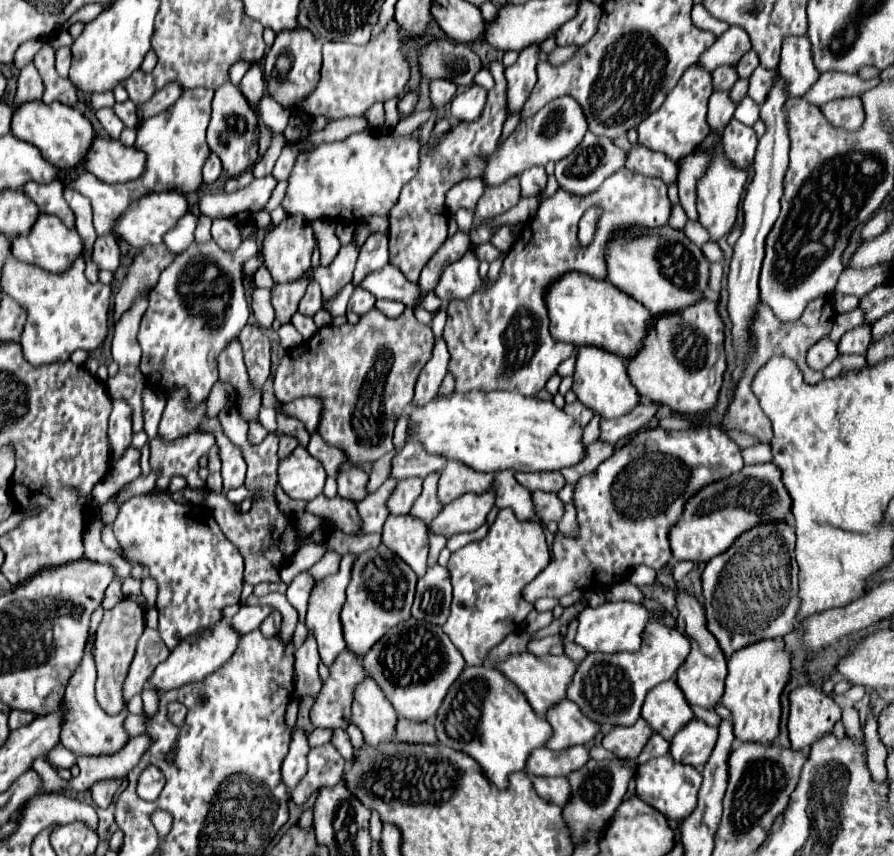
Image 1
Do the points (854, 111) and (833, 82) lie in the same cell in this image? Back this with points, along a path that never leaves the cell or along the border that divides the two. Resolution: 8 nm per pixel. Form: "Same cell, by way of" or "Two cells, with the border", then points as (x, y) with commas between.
Two cells, with the border (820, 107), (826, 104), (826, 102), (831, 102), (832, 100), (837, 100), (838, 98), (847, 98), (852, 96), (861, 97)

